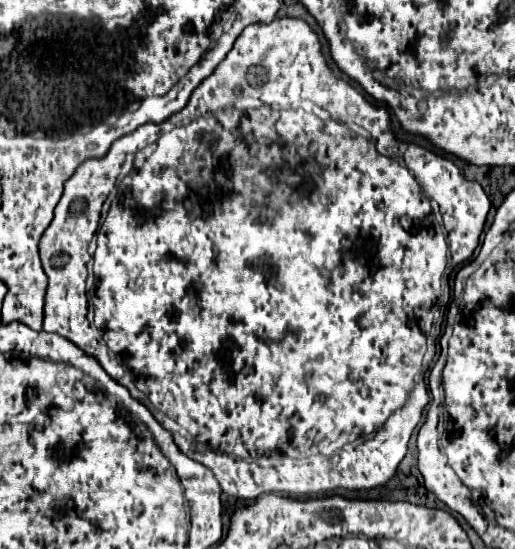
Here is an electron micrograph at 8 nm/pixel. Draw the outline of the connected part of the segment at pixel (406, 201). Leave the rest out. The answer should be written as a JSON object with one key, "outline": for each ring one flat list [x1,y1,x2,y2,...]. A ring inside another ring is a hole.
{"outline":[[276,18,276,20,272,20,270,24,256,22,256,24,248,26,248,28,244,30,244,34,240,34,240,38,236,40,236,46,228,52,224,60,218,65,218,68,216,68,214,72,193,91,188,106,184,108,182,120,184,120,184,126,174,126,174,128,172,128,170,132,166,132,166,134,160,134,160,124,144,124,144,126,140,126,136,132,128,134,128,138,118,138,118,140,110,146,110,150,108,150,108,154,106,154,104,158,84,162,84,164,72,174,72,178,64,184,64,194,62,194,62,198,60,198,56,210,54,210,52,226,48,226,48,230,44,232,44,238,42,238,42,242,40,242,40,258,42,258,44,272,46,272,46,276,48,276,46,304,44,304,44,330,46,330,46,332,60,334,60,336,68,338,70,342,74,342,74,344,76,344,78,348,82,348,84,352,96,356,98,362,102,364,102,368,104,368,104,370,106,370,118,384,126,386,126,388,130,390,130,394,132,394,136,400,140,400,140,402,152,406,152,410,154,410,156,416,158,416,158,412,160,412,160,414,166,416,170,422,174,422,176,428,172,428,172,426,166,426,166,428,172,432,172,438,174,438,176,446,180,448,180,452,186,454,188,458,192,458,192,460,204,464,206,468,210,468,210,470,214,472,214,476,216,476,216,480,218,480,222,492,226,492,226,494,230,494,230,496,234,496,234,498,256,500,260,494,266,494,266,492,286,492,286,494,290,494,290,496,320,496,320,494,332,492,332,490,336,490,336,488,344,488,344,490,372,490,372,488,384,486,384,484,394,476,398,464,400,464,402,458,406,456,408,440,410,440,414,428,418,426,418,422,420,422,420,418,422,418,424,406,430,402,428,390,426,390,426,386,424,386,425,382,422,382,420,378,416,378,416,382,414,382,414,376,416,376,416,374,420,372,420,368,422,368,420,354,424,354,424,338,428,338,428,332,430,332,430,326,432,326,432,320,434,320,436,302,438,302,438,296,440,296,440,284,447,284,440,283,440,280,442,280,442,274,444,274,444,268,446,268,446,262,448,262,448,242,446,242,446,236,442,234,442,226,436,222,436,218,434,218,434,214,432,214,430,203,431,206,440,206,440,212,442,216,444,216,444,228,447,233,450,250,450,262,445,272,451,272,456,266,464,264,468,258,472,258,472,254,474,254,474,250,476,250,476,246,478,246,478,238,480,238,480,234,482,234,482,228,484,228,484,222,486,222,486,214,488,214,488,210,490,210,490,200,488,200,484,188,482,188,478,182,464,178,464,174,460,172,460,168,458,168,450,158,440,156,440,154,434,154,434,152,430,152,430,150,426,150,426,148,422,148,422,146,418,146,418,144,412,144,412,142,400,142,400,140,396,138,394,130,392,130,392,120,390,120,388,110,382,108,382,106,370,104,370,102,368,102,356,88,352,88,346,80,334,76,334,72,330,70,330,66,326,66,326,58,324,58,324,54,322,54,322,44,320,44,320,40,318,40,318,34,316,34,316,32,302,20,302,18],[246,96,258,98,260,102,264,102,264,104,268,104,268,106,284,106,284,108,270,108,270,110,248,108,248,110,240,110,240,112,230,110,228,114,230,114,230,116,236,116,236,118,234,118,236,128,224,128,224,126,220,124,220,118,218,118,220,114,212,114,212,112,224,110,224,108,232,108,234,102,236,102,236,98,246,98],[226,134,230,134,230,136,234,134,238,140,242,140,242,142,248,146,248,154,250,154,250,162,248,162,248,164,242,162,240,166,234,166,234,160,226,160,224,156,220,156,224,150,216,148,216,142,222,140],[394,158,400,160,404,166,400,166],[116,182,120,182,120,184,118,184,118,190,116,190,116,198,114,198,114,202,110,204,110,210,108,210,108,214,106,214,106,220,104,220,102,226,100,226,100,232,98,232,98,248,96,248,96,254,94,254,96,292,94,292,92,304,94,304,94,324,96,324,96,328,102,332,102,334,100,334,100,332,96,332,96,328,88,322,87,318,89,301,84,286,86,286,88,277,86,265,92,259,92,256,88,254,88,244,90,244,92,236,94,236,96,230,98,230,104,202,106,202,106,198,110,196,110,192,116,188],[338,220,342,220,342,222,348,220,348,222,352,222,352,224,358,224,358,228,368,228,368,230,360,230,360,232,358,232,358,228,352,228,352,226,350,226,350,228,348,228,348,226,344,228,344,224,340,226],[108,348,110,348,112,354,118,356,118,360,120,360,122,364,116,362,116,358,112,358,112,354,108,354],[394,354,404,354,404,358,398,358,398,362,396,362]]}

